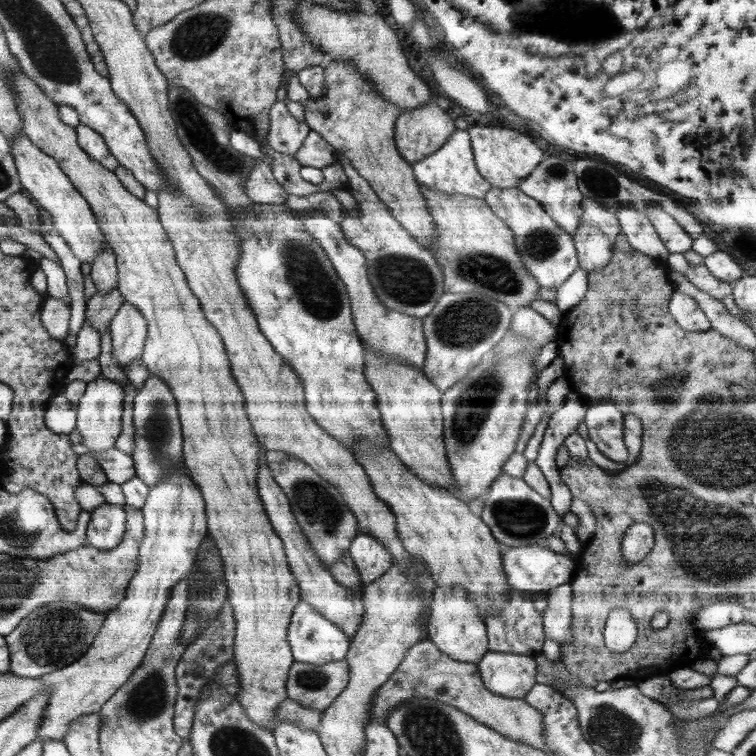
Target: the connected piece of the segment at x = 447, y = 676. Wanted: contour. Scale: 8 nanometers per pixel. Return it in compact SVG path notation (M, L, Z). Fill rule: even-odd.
M429 639L410 647L396 672L390 675L386 683L376 692L370 708L370 719L385 723L388 713L396 709L404 701L430 699L449 704L472 716L476 721L496 730L499 734L514 741L522 741L540 750L548 751L543 739L542 714L524 699L506 698L490 692L480 678L476 663L453 660L448 654L442 653Z

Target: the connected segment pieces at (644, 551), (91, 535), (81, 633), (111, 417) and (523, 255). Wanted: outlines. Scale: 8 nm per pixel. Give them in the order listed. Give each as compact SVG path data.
M636 523L628 527L622 539L622 556L630 564L644 560L655 542L653 528L646 523Z
M104 503L90 511L87 544L94 549L113 549L120 544L126 528L124 506Z
M59 601L31 612L6 636L11 652L11 673L24 678L53 674L83 659L104 623L104 612L92 611L75 602Z
M101 375L87 384L85 394L77 404L76 432L82 438L82 444L92 452L104 452L114 448L122 430L122 411L124 406L124 390L114 382Z
M492 187L484 195L484 199L492 212L500 217L513 232L516 251L520 256L524 269L541 287L558 288L570 275L579 268L577 251L572 235L564 232L554 222L542 204L528 195L524 195L517 187L500 189Z

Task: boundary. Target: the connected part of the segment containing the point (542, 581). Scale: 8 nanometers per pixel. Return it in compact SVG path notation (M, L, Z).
M540 545L509 547L502 552L504 574L511 588L530 591L532 594L548 592L561 584L570 583L575 570L575 561L570 555L563 555Z

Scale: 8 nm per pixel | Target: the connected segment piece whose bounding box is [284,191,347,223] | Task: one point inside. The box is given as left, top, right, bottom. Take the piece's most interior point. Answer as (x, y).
(326, 201)

